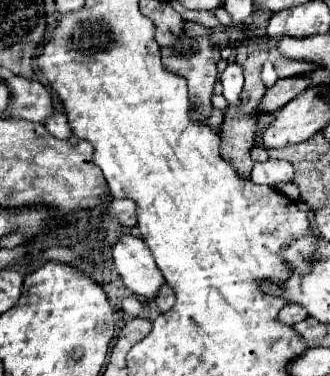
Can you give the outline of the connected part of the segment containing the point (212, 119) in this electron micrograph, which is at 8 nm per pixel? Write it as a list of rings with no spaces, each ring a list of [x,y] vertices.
[[[192,102],[192,120],[196,120],[198,124],[204,124],[204,126],[208,126],[208,128],[212,128],[212,130],[218,130],[220,128],[220,124],[222,124],[222,116],[224,116],[224,112],[222,110],[216,110],[216,108],[212,108],[212,112],[208,114],[208,116],[202,116],[202,114],[198,114],[196,112],[196,108],[194,108],[194,102]]]

